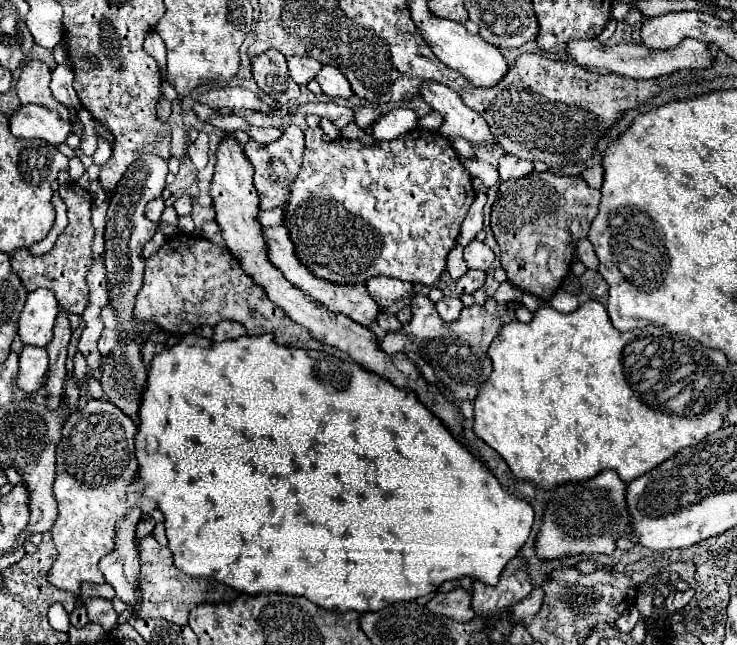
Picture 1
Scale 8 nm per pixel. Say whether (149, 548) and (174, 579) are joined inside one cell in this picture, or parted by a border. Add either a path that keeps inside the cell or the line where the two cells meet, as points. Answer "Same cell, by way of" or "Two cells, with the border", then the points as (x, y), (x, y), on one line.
Same cell, by way of (154, 557), (158, 578)

